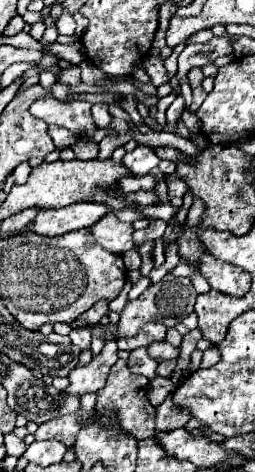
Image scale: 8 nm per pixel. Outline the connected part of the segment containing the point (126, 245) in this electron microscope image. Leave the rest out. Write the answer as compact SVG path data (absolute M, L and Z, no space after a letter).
M108 212L100 222L96 222L96 226L90 228L96 242L100 242L106 250L116 252L116 254L124 254L132 248L136 248L134 240L132 240L132 224L124 224L120 222L112 212Z

